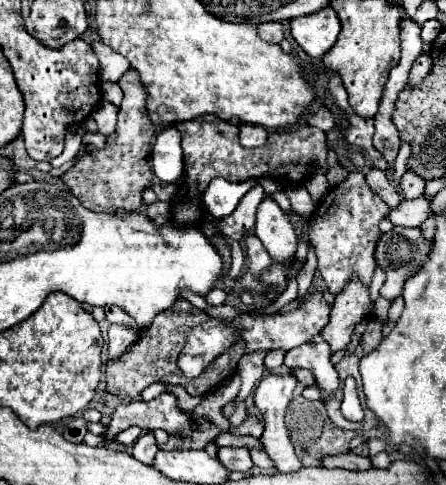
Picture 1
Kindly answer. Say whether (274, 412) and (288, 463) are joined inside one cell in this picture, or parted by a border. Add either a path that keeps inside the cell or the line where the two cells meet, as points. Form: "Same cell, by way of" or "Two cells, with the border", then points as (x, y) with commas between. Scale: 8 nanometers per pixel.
Same cell, by way of (278, 435)

